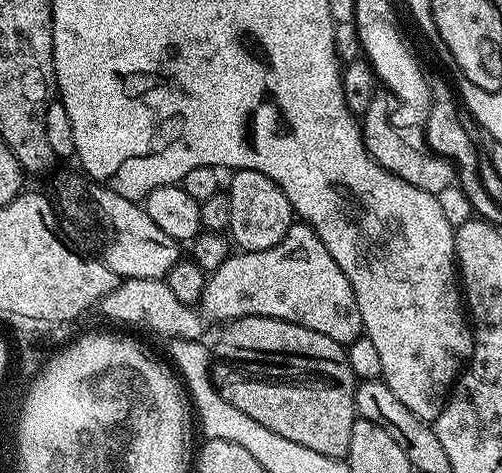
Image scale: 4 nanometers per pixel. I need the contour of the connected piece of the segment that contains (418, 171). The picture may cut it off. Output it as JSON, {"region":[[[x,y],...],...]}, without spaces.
{"region":[[[378,88],[375,99],[371,99],[367,111],[360,118],[361,134],[367,151],[375,159],[375,163],[379,163],[379,167],[391,171],[391,175],[399,175],[399,179],[411,183],[411,187],[419,187],[419,191],[436,194],[443,191],[443,187],[451,187],[455,184],[453,162],[446,157],[438,157],[436,153],[426,151],[424,148],[416,149],[411,142],[405,141],[404,135],[393,126],[393,121],[389,118],[393,113],[389,104],[394,104],[394,101],[395,98],[388,89]]]}

